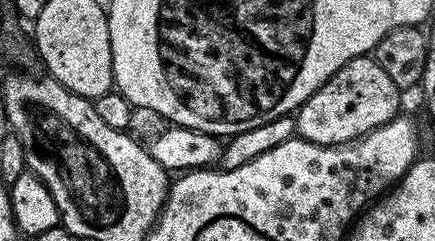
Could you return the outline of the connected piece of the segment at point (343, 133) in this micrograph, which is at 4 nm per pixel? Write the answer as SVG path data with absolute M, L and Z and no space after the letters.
M375 56L356 57L342 66L295 110L297 134L303 140L319 145L347 145L350 141L360 140L386 122L393 121L401 112L400 97L401 90L387 77L386 71L378 67Z

